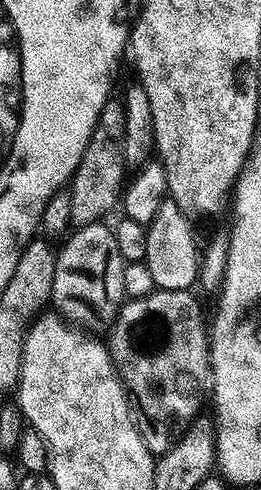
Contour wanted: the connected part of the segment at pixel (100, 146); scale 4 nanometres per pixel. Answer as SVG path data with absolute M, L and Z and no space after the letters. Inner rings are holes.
M109 99L94 123L90 143L82 151L82 159L72 173L70 182L70 219L72 225L95 225L105 220L104 216L112 208L119 206L126 184L126 166L124 164L124 144L126 143L126 115L119 100Z

